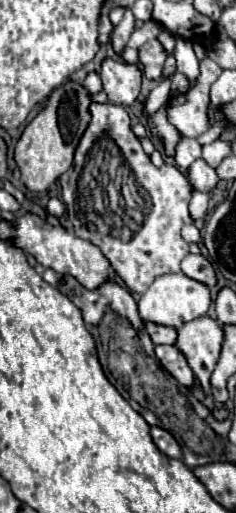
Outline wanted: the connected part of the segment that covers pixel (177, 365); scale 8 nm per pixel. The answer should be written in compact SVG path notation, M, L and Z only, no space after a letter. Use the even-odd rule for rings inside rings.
M158 345L156 347L156 357L164 365L164 369L172 377L178 379L178 383L182 383L184 387L194 385L194 373L190 371L190 367L186 363L186 357L178 351L178 347L174 347L174 345Z

